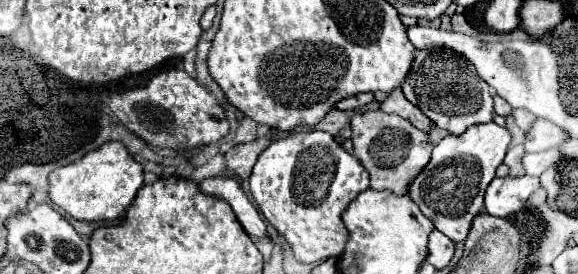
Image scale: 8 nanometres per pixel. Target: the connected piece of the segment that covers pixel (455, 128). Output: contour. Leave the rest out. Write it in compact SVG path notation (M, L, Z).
M416 51L412 71L402 85L402 91L410 103L420 107L420 111L434 121L436 127L446 129L452 135L460 135L470 125L488 123L494 117L492 91L488 83L480 79L476 69L454 51Z

